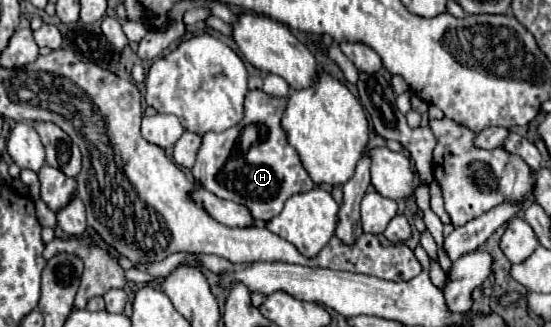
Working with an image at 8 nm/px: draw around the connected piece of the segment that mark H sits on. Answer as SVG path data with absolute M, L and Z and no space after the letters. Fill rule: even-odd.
M251 90L245 96L243 120L237 126L233 126L221 134L215 134L215 132L203 134L195 164L191 168L193 178L201 186L205 186L209 192L213 192L215 196L219 196L223 200L245 204L251 210L255 220L265 220L265 222L271 220L273 216L277 216L283 210L283 204L289 196L315 188L313 180L309 178L309 174L305 172L305 168L299 160L299 154L289 146L287 136L281 130L281 114L285 110L285 104L287 104L287 98L275 98L275 96L267 96L263 90ZM247 124L269 126L269 138L259 140L245 152L241 170L235 170L235 164L231 164L227 170L227 162L235 152L239 134Z

